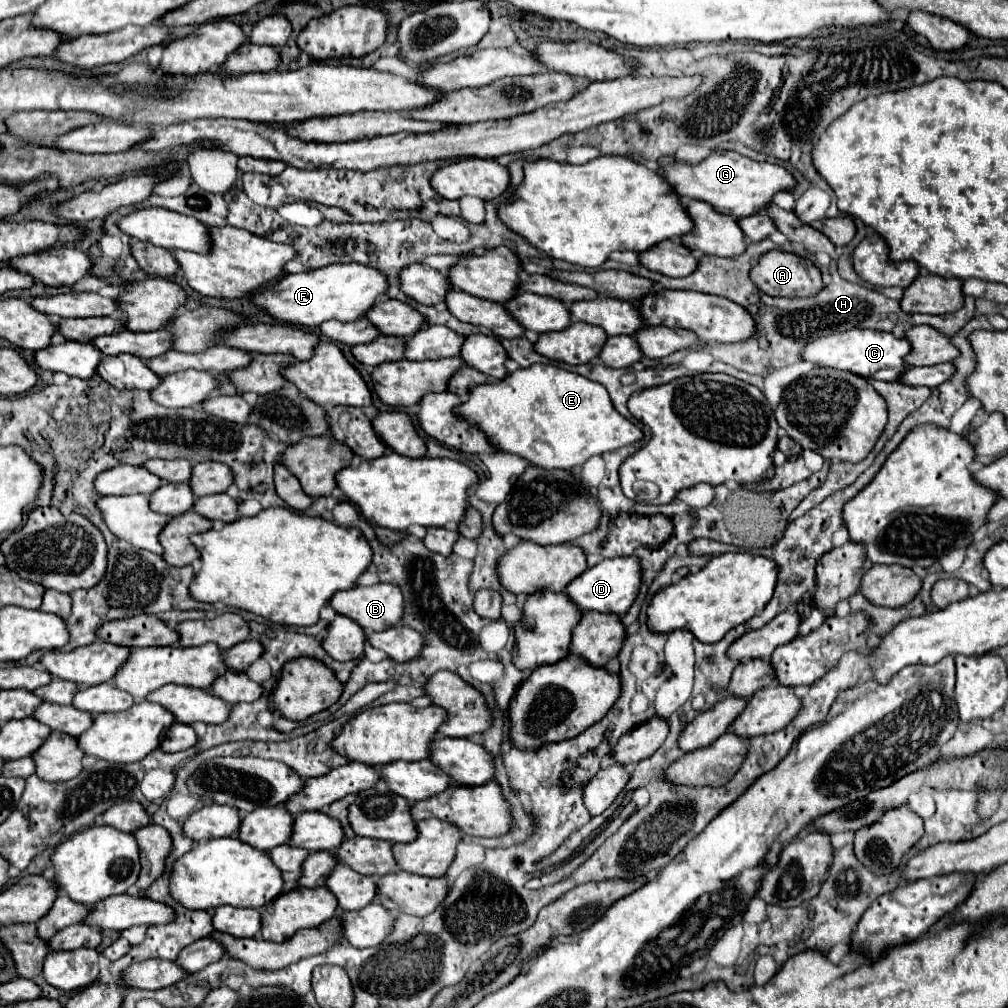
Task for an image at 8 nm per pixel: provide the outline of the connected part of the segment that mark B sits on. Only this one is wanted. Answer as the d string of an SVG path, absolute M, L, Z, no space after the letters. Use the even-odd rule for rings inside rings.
M375 584L335 592L329 604L337 614L349 616L363 630L387 630L401 622L403 596L395 584Z

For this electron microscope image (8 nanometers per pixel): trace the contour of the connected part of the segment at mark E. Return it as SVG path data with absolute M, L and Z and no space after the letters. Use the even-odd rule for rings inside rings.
M533 364L507 374L493 384L481 384L469 392L469 400L455 408L459 418L481 426L489 442L507 454L517 454L537 468L569 470L587 458L629 446L643 438L643 432L619 416L607 390L579 374L551 364Z

